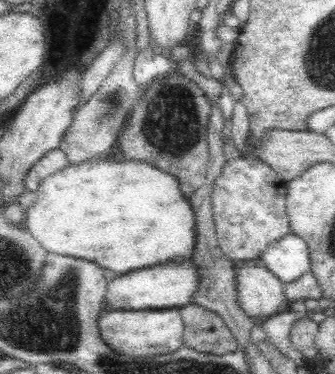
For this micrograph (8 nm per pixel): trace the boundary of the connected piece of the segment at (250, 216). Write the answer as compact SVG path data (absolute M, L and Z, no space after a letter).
M241 155L226 160L210 198L218 244L224 255L235 263L260 259L270 243L291 234L286 200L286 181L264 161Z

